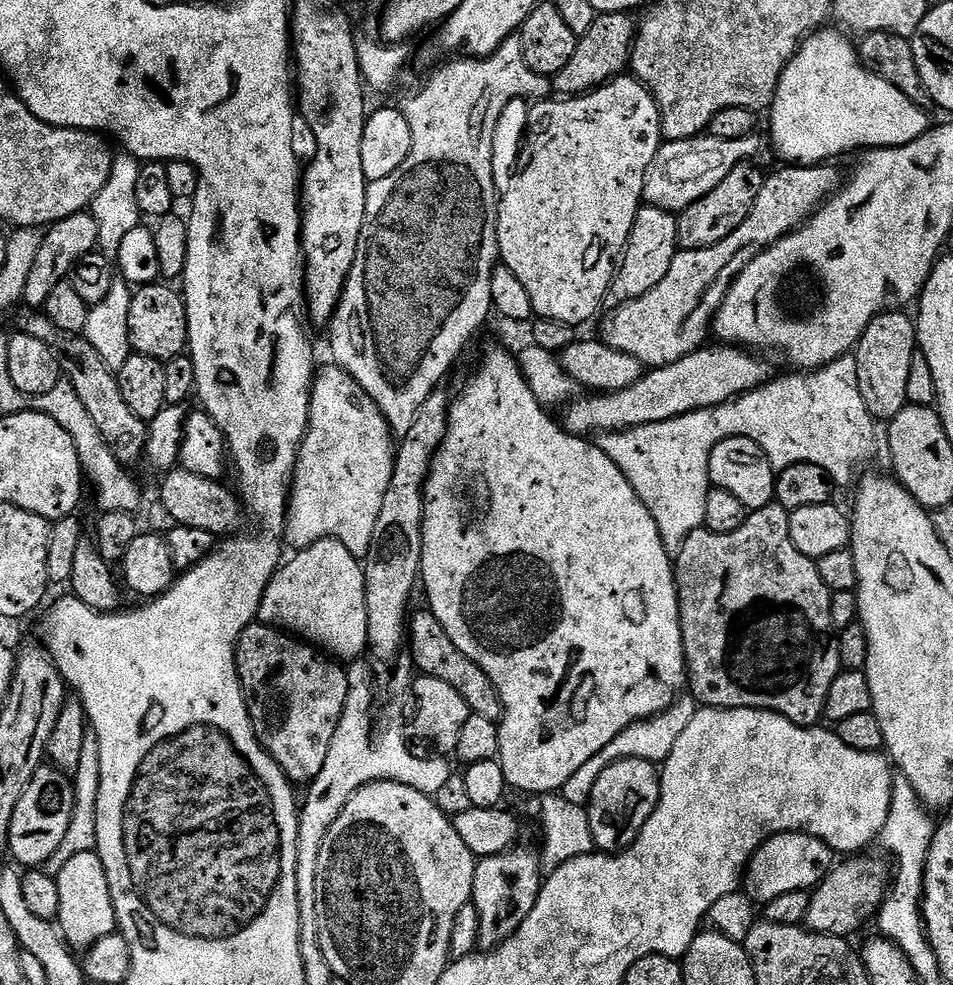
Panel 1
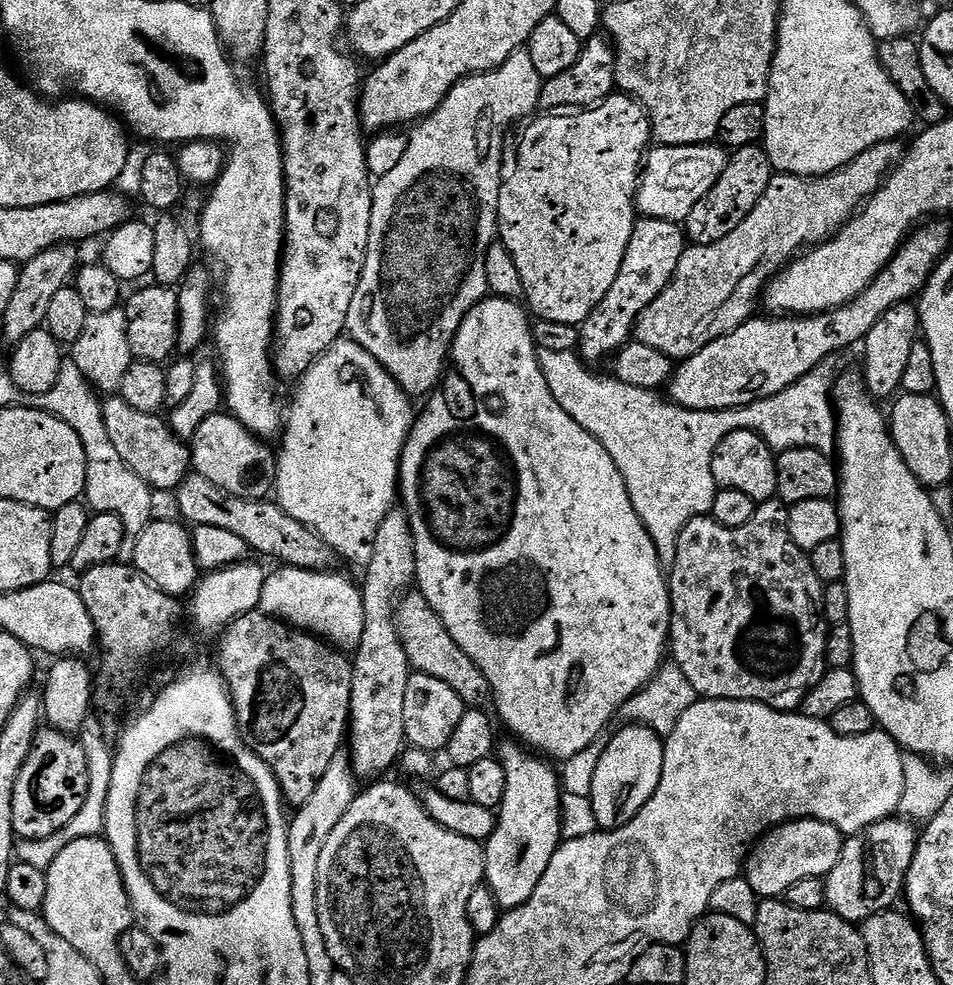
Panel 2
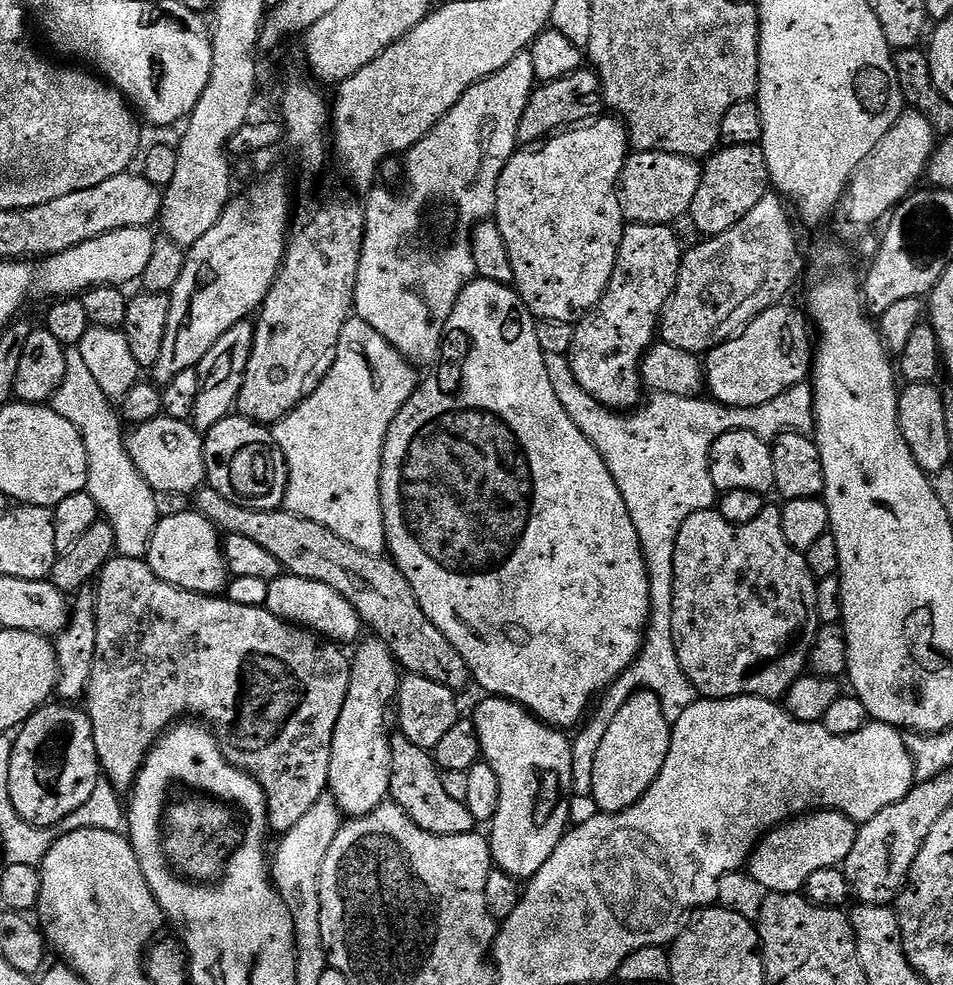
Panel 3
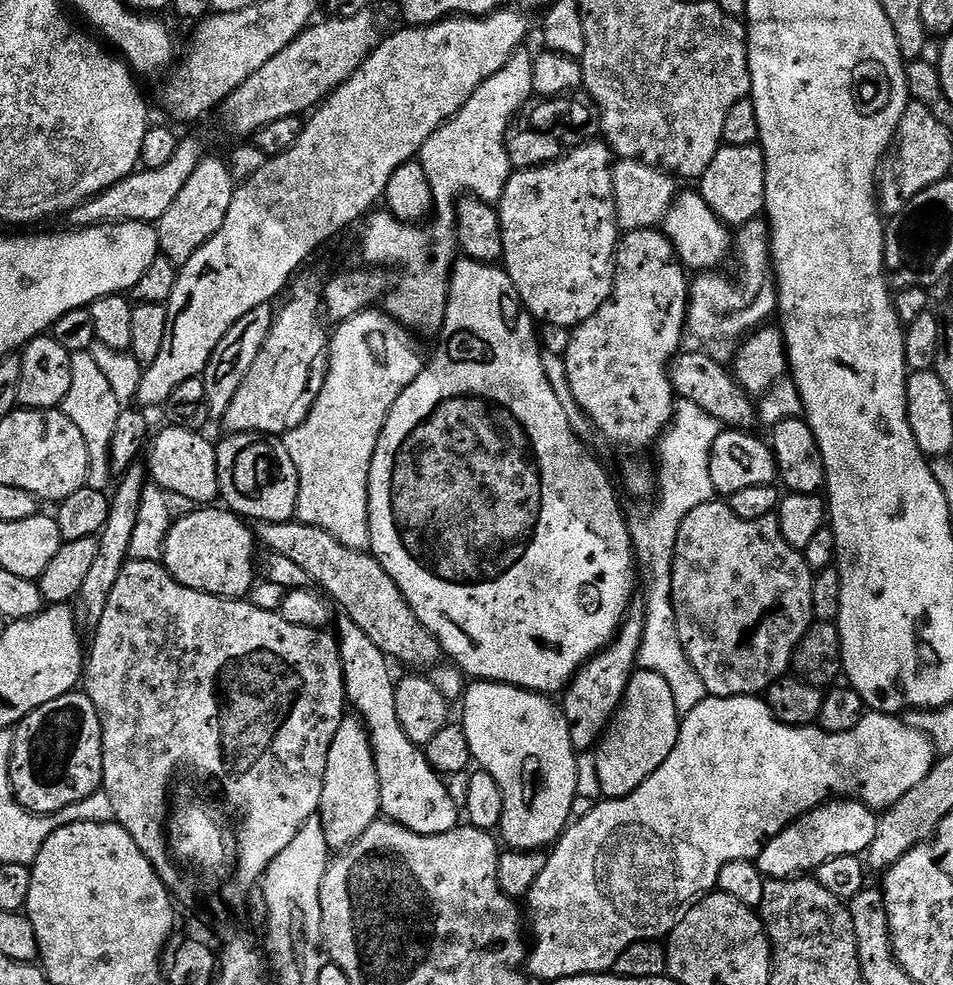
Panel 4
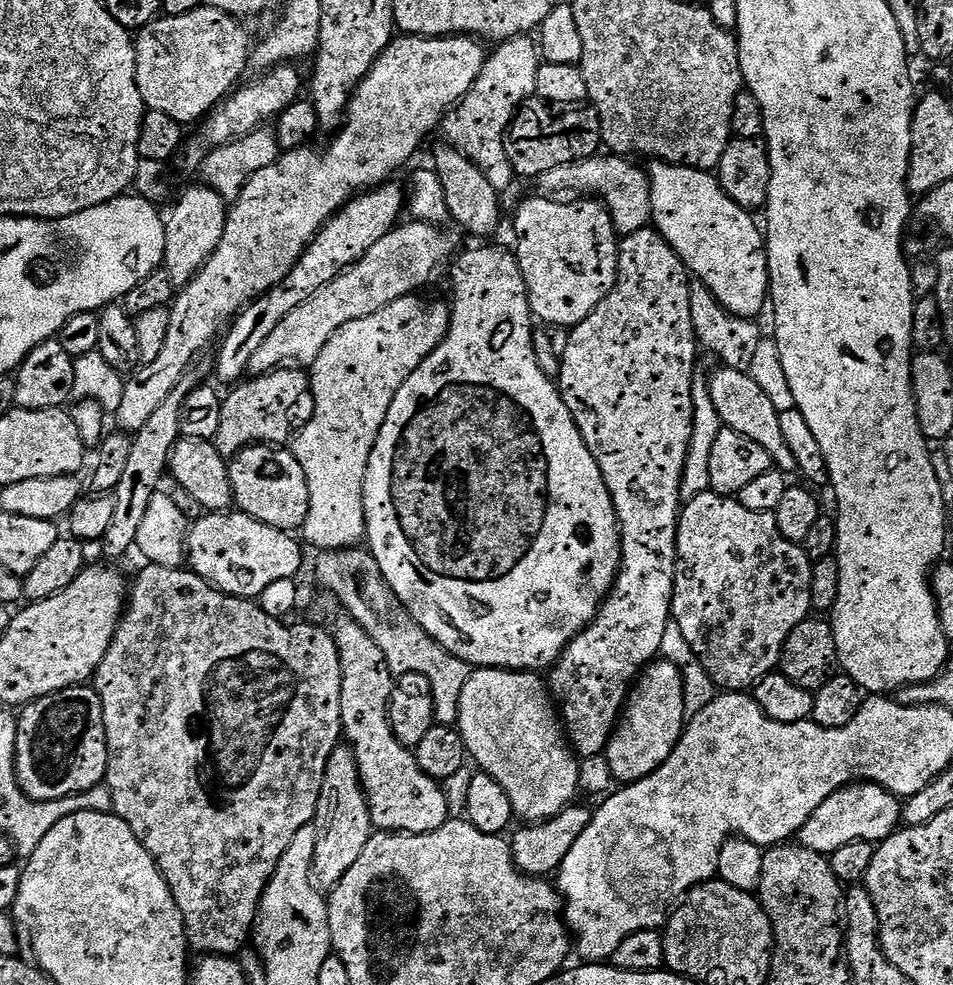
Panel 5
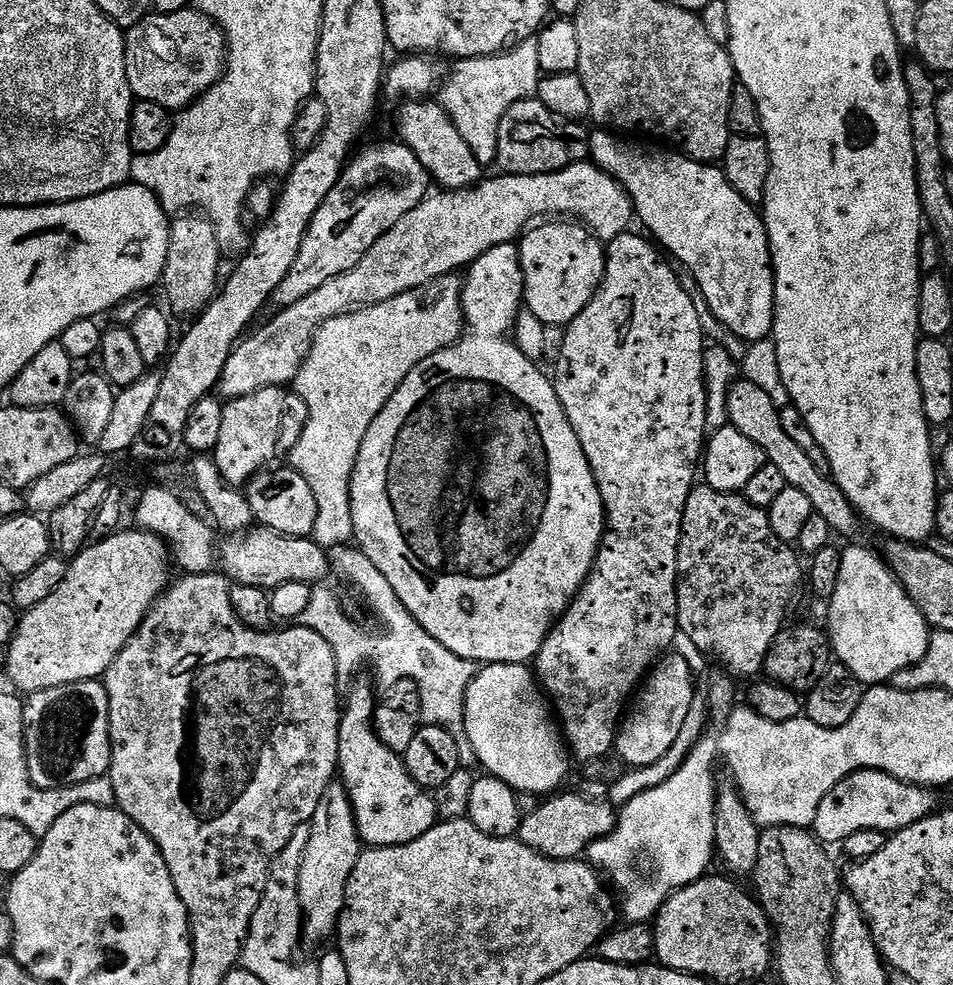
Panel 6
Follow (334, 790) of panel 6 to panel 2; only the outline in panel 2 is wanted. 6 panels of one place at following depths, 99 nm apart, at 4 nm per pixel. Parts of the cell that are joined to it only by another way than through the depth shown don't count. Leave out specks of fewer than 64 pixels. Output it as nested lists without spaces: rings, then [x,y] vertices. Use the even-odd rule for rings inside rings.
[[[393,510],[386,514],[382,526],[378,526],[378,534],[372,539],[372,545],[374,554],[370,554],[365,571],[368,573],[364,576],[360,593],[362,642],[358,642],[352,660],[352,693],[346,729],[346,748],[349,748],[352,770],[361,781],[383,777],[380,775],[396,759],[401,759],[400,751],[406,748],[402,702],[406,700],[410,665],[398,638],[396,606],[413,587],[416,555],[412,546],[412,531],[403,511]]]

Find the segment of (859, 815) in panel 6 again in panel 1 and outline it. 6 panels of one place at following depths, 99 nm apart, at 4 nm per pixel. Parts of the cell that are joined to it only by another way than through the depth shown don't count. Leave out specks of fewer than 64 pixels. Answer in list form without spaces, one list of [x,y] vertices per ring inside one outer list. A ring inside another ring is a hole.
[[[780,832],[777,836],[772,836],[769,840],[764,841],[760,849],[748,861],[742,877],[742,888],[753,901],[765,905],[782,894],[808,892],[815,889],[816,885],[832,871],[833,867],[834,853],[831,848],[826,846],[826,842],[805,832]]]

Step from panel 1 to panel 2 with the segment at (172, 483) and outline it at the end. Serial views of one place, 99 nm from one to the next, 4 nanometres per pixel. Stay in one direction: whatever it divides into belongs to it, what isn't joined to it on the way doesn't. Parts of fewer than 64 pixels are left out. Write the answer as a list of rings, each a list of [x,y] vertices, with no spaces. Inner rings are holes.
[[[190,474],[175,489],[178,498],[178,510],[181,517],[192,526],[216,526],[219,529],[230,530],[248,543],[253,553],[261,552],[272,560],[279,562],[285,568],[301,568],[318,572],[333,567],[334,553],[321,536],[294,522],[290,514],[281,510],[280,505],[271,499],[247,500],[237,496],[228,496],[214,482],[206,482],[206,478]]]

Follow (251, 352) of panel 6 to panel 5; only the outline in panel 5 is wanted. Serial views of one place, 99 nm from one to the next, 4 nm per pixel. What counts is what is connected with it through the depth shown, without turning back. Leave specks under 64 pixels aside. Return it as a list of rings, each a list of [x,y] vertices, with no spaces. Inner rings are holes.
[[[597,154],[588,160],[582,160],[578,164],[567,164],[550,170],[545,176],[539,177],[543,191],[548,194],[564,194],[560,192],[576,192],[572,194],[587,194],[592,198],[599,198],[604,207],[607,208],[609,216],[612,217],[612,227],[616,229],[621,237],[634,234],[638,230],[649,227],[652,224],[652,207],[650,206],[650,184],[648,176],[643,167],[632,164],[631,159],[617,156],[615,154]],[[401,223],[387,232],[381,240],[374,242],[374,246],[370,246],[368,253],[358,263],[338,273],[334,279],[326,282],[326,286],[314,290],[314,294],[310,294],[302,306],[290,310],[290,314],[286,314],[286,318],[274,326],[270,338],[266,338],[266,342],[254,350],[248,372],[252,376],[265,376],[267,372],[275,372],[293,362],[301,370],[311,369],[318,354],[322,354],[322,346],[326,346],[326,342],[330,342],[330,338],[338,334],[346,322],[366,318],[366,314],[374,314],[390,306],[390,302],[413,295],[420,290],[416,288],[430,283],[432,275],[444,263],[444,267],[449,263],[450,257],[457,251],[456,244],[443,227],[409,223]]]

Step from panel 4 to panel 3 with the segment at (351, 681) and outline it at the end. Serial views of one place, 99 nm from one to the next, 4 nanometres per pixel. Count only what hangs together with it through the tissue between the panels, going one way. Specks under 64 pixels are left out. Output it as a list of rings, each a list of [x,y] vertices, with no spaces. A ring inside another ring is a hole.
[[[404,736],[392,737],[392,773],[390,774],[390,800],[424,832],[439,836],[466,834],[477,827],[470,810],[462,802],[454,802],[442,787],[441,770],[437,767],[433,753],[427,748],[414,746]]]

